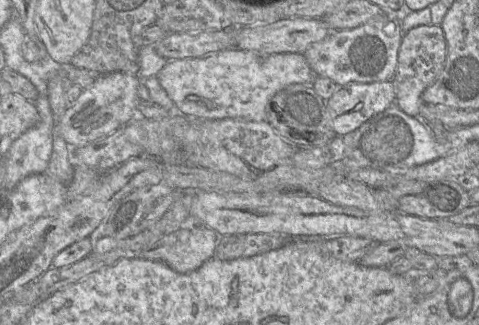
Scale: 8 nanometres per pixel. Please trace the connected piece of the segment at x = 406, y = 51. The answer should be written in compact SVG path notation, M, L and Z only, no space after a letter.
M440 25L417 26L404 34L392 82L396 93L395 104L408 115L415 117L419 114L423 105L421 95L442 70L446 54L447 43Z

